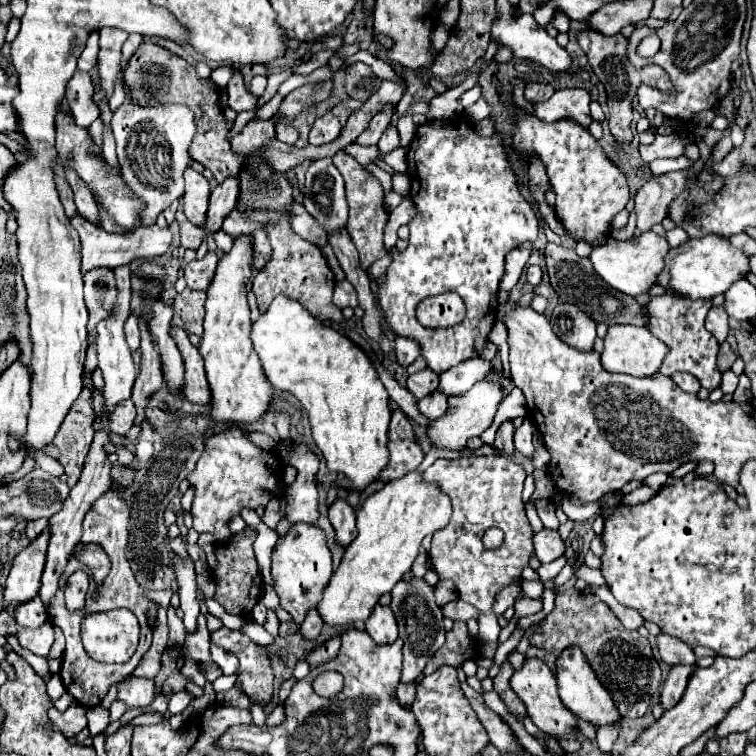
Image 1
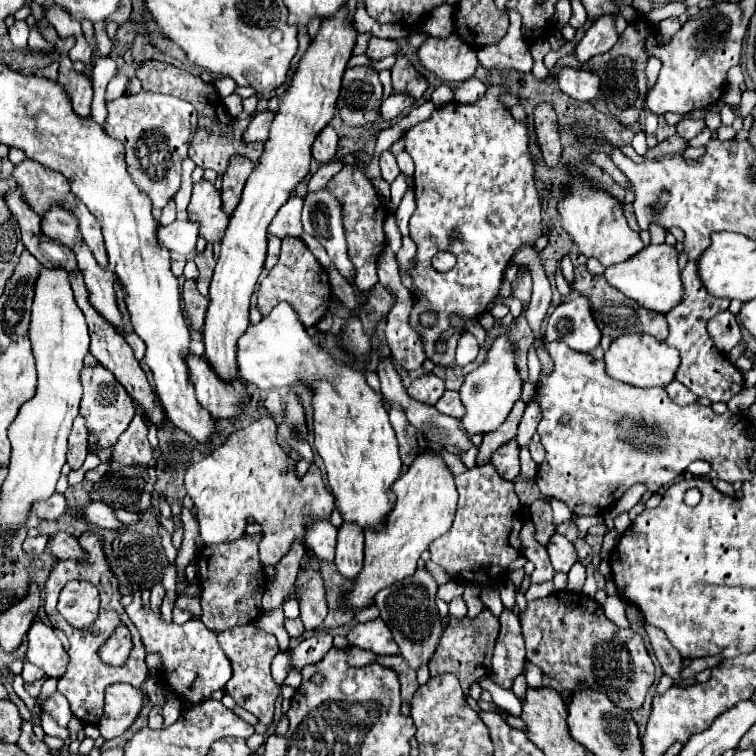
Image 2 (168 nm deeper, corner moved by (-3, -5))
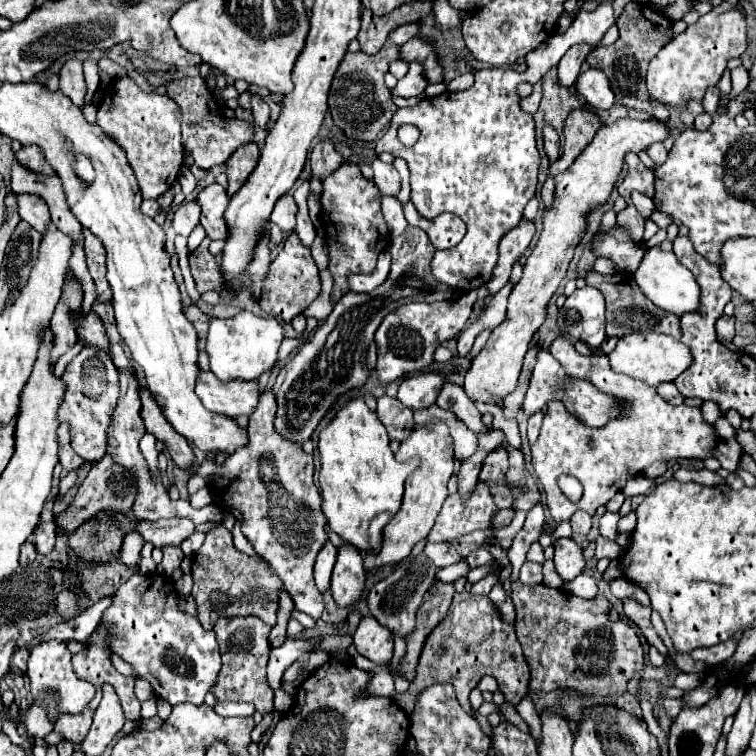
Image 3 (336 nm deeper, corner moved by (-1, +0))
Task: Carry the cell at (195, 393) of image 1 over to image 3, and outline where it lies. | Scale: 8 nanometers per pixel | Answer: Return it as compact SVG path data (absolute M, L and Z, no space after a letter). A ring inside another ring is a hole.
M201 370L197 376L195 392L203 406L227 418L251 414L257 408L259 390L257 380L229 380L221 382L211 370Z

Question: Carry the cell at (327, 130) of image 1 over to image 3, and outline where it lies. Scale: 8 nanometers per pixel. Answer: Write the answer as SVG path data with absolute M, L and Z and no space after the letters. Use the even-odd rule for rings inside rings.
M321 138L321 140L313 146L309 160L311 160L313 176L319 176L321 180L327 178L331 172L335 172L335 170L343 164L343 158L337 154L333 142L327 140L327 138Z

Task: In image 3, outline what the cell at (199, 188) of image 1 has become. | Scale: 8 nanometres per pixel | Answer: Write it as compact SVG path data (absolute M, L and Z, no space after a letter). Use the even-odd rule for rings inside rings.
M211 184L205 186L199 194L197 194L197 202L201 206L201 226L205 228L207 236L211 240L217 238L225 238L225 222L223 222L223 212L229 204L227 192L221 184Z

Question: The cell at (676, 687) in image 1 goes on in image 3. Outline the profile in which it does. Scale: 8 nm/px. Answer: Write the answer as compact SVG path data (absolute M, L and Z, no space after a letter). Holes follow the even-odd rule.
M727 640L727 642L721 642L721 644L709 646L709 648L697 648L697 650L693 650L689 656L691 656L693 660L705 662L705 664L721 664L721 662L725 662L727 658L733 656L735 648L737 648L735 640Z

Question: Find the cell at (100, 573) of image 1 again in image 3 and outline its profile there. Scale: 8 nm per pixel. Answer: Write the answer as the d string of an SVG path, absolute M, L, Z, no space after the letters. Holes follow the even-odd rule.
M41 522L41 524L35 528L33 542L35 542L35 548L37 548L39 554L49 554L49 552L53 552L55 540L57 540L57 528L55 528L53 522Z

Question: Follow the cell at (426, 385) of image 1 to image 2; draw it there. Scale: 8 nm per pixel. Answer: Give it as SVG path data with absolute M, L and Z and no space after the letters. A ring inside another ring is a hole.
M435 373L421 375L421 377L417 377L417 379L407 387L409 397L413 397L415 401L425 403L425 405L435 405L435 403L439 401L439 397L443 395L443 391L445 391L445 383L443 383L443 379L439 379Z

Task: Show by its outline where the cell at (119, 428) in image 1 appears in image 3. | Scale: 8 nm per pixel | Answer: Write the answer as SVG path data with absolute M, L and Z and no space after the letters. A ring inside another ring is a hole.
M83 348L65 368L63 382L67 384L67 394L59 408L59 420L71 424L73 450L87 462L97 462L105 456L105 432L109 432L109 420L113 418L113 408L117 406L117 368L103 350Z

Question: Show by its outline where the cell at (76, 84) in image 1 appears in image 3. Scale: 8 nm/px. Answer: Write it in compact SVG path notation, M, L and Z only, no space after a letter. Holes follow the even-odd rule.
M67 60L59 72L59 92L63 92L79 108L85 104L85 76L79 60Z

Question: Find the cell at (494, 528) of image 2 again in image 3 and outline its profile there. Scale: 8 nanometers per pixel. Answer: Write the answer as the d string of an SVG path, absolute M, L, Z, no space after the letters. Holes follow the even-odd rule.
M479 480L471 494L463 496L455 492L447 496L437 522L429 532L429 542L451 542L475 530L489 530L495 512L493 494L489 492L489 486Z

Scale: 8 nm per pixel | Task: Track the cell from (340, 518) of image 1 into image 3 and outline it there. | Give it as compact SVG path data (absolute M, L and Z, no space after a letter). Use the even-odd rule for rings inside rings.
M343 544L337 552L337 562L331 576L331 592L339 606L351 606L359 600L365 588L363 556L351 544Z

